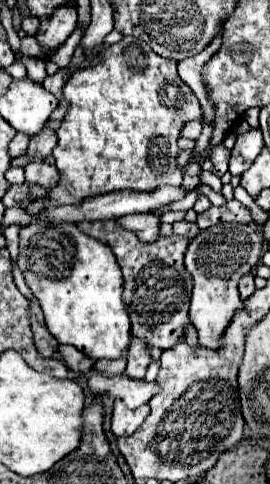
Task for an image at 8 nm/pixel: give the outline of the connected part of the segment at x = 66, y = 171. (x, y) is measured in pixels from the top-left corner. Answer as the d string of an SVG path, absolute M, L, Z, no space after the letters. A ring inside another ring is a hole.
M124 37L120 43L106 47L102 57L102 63L74 73L64 85L64 97L70 107L56 131L58 147L52 151L60 171L60 187L50 189L46 207L80 205L88 197L112 191L152 191L160 185L178 187L182 183L182 173L176 165L176 157L180 153L176 143L186 123L202 119L202 109L192 89L180 81L176 63L158 57L146 43L140 45L136 37Z

